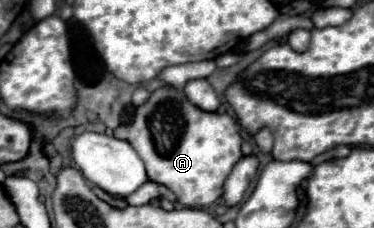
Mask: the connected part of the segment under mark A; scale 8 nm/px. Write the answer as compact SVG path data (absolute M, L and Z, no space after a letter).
M161 86L155 92L151 92L149 100L141 106L135 108L133 120L129 124L121 124L113 130L115 138L129 142L135 152L141 156L145 162L145 170L149 174L151 182L167 186L177 200L183 206L189 208L201 208L201 206L211 206L223 196L223 184L231 172L231 168L237 164L237 160L243 156L241 154L241 134L237 128L237 122L233 116L217 114L217 112L203 112L201 108L193 106L189 98L185 98L183 90L177 90L173 86Z

